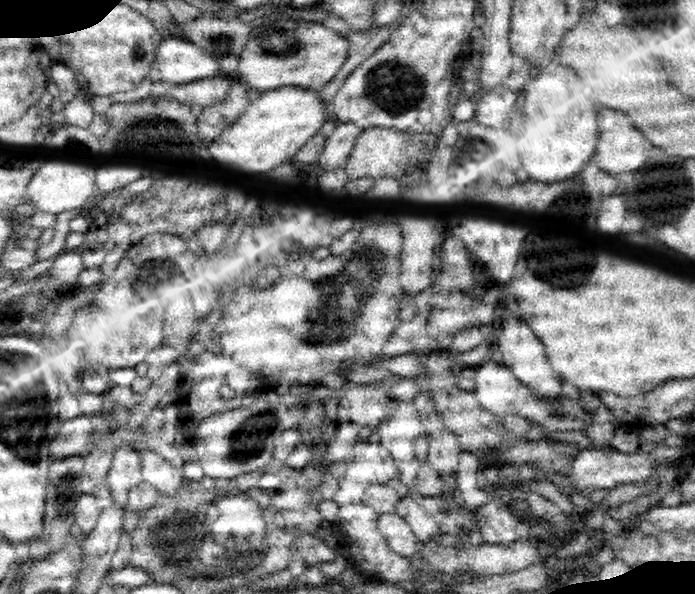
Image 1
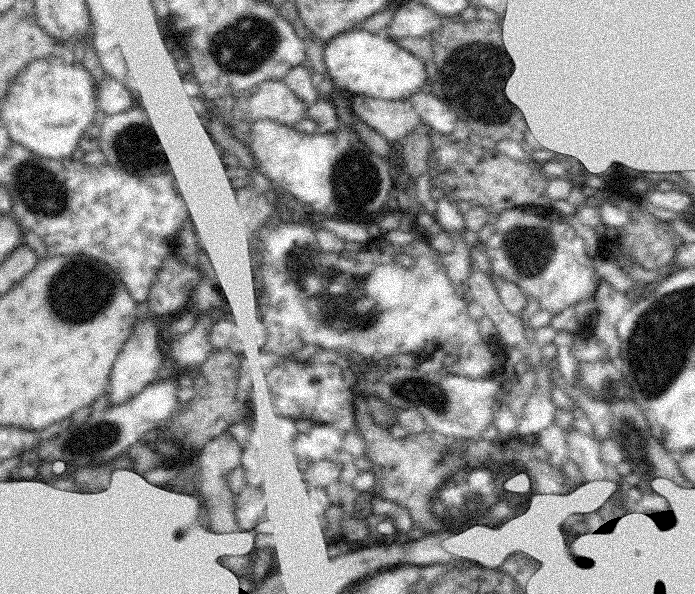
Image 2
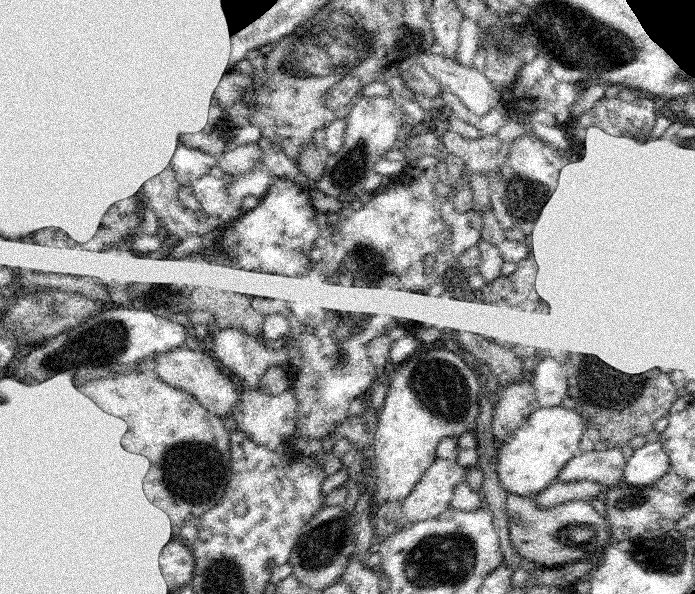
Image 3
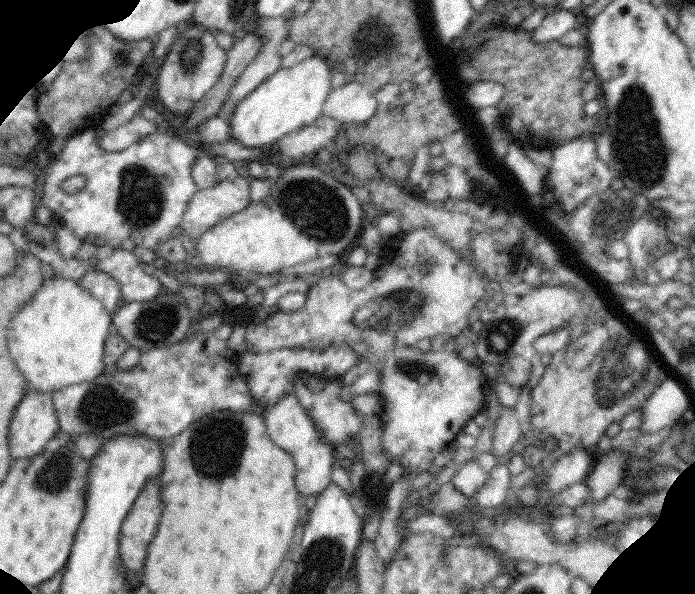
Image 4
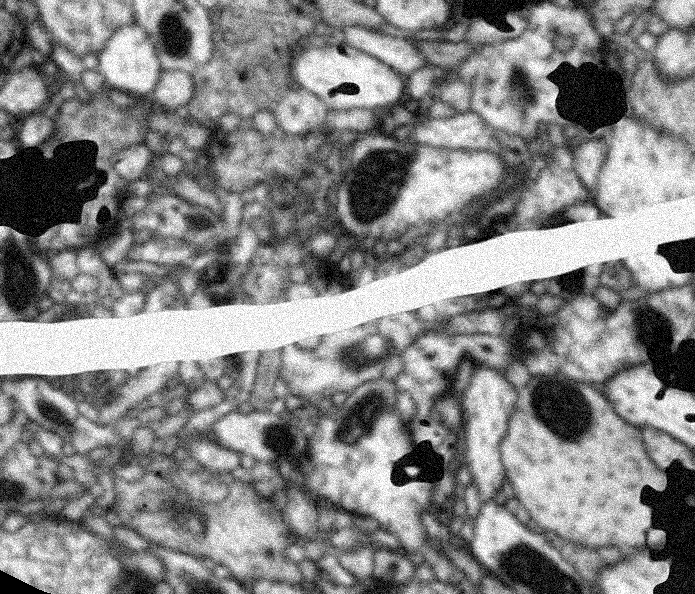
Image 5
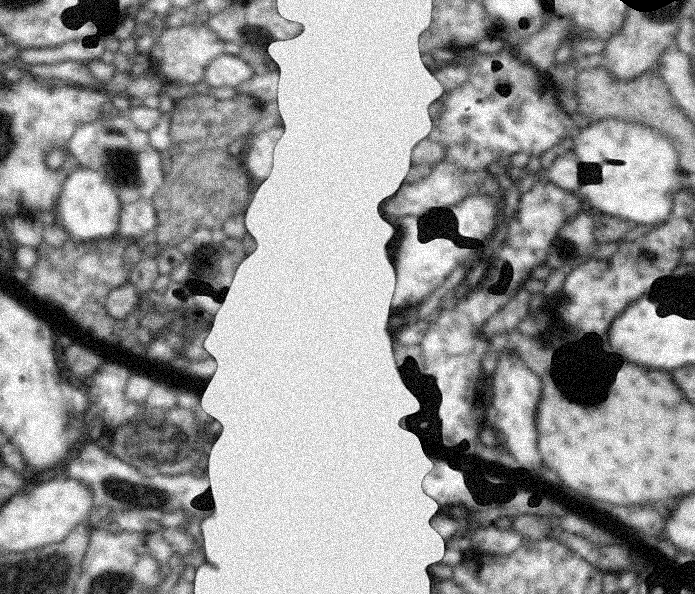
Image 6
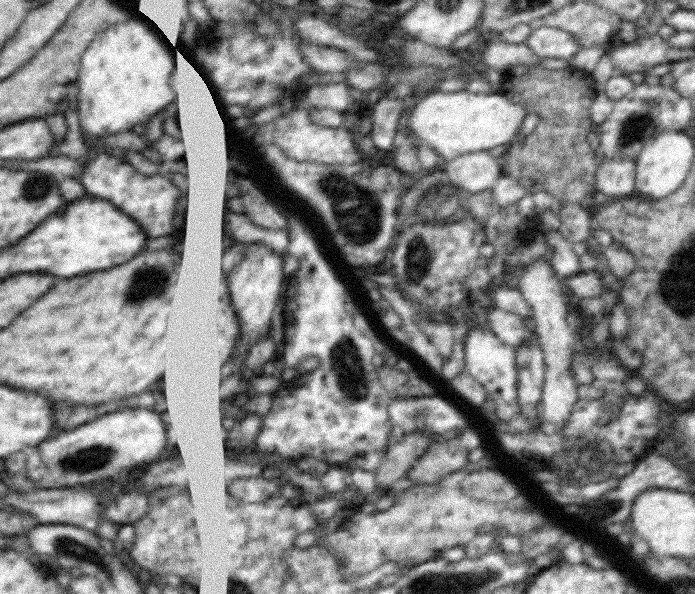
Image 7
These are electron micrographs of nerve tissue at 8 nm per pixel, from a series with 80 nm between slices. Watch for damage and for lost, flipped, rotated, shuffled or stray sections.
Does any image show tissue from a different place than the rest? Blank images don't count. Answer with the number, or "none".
none

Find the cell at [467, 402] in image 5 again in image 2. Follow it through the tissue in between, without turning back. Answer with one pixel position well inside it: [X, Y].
[137, 369]

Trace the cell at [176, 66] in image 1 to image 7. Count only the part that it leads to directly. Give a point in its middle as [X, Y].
[547, 43]

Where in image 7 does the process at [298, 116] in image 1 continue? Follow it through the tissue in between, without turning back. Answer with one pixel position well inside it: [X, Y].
[460, 123]

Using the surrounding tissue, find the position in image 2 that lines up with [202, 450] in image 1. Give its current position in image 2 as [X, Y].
[490, 408]

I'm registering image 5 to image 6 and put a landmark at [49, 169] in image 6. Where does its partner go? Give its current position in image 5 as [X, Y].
[103, 8]

